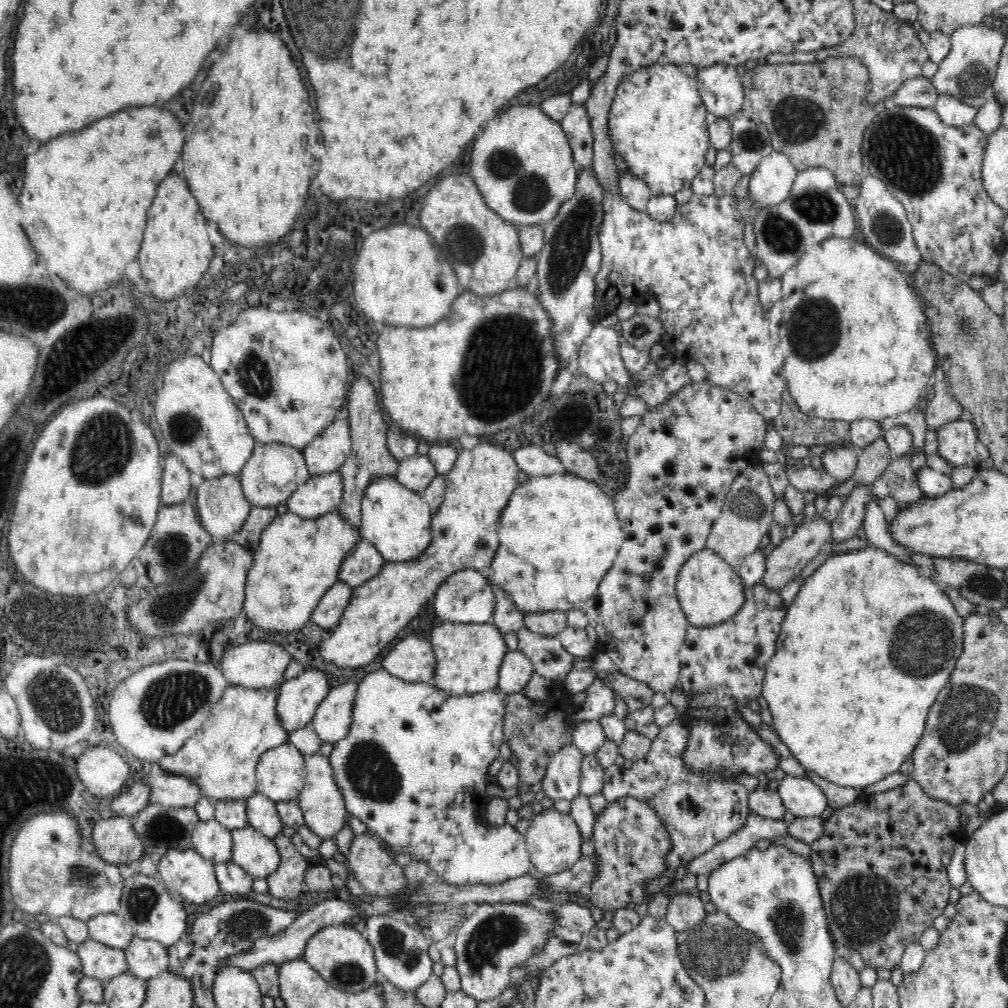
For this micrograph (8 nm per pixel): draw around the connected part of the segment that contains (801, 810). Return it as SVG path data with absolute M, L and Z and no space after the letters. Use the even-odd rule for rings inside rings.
M786 775L778 781L777 794L797 819L820 817L828 807L824 791L808 778Z

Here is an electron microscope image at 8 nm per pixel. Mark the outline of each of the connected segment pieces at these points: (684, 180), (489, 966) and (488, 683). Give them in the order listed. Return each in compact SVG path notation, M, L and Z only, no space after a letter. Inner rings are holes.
M654 63L639 68L620 81L608 114L608 134L629 171L648 185L652 196L675 195L679 190L691 188L694 177L705 166L710 148L707 116L696 79L686 75L679 65Z
M521 902L512 904L483 904L466 916L456 929L456 942L454 952L456 953L455 967L460 975L461 990L477 1002L490 1000L498 996L507 986L510 980L510 971L514 966L519 966L525 957L528 957L538 946L545 942L545 929L549 928L549 912L544 909Z
M439 621L430 634L436 659L432 685L454 696L471 695L497 688L501 660L508 651L504 634L493 623L461 624Z

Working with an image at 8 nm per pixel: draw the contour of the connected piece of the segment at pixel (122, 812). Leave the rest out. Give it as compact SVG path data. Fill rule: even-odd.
M139 775L126 792L121 791L112 799L112 817L135 818L149 805L149 787L145 786L144 775Z

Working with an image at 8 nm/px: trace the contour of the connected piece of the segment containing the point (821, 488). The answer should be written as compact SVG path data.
M784 464L784 466L789 484L795 486L803 494L815 492L818 495L826 495L840 485L824 469L814 470L808 464L802 469L797 465L791 467Z

